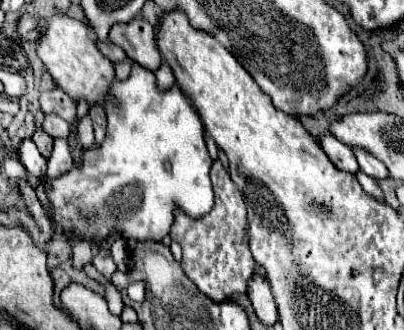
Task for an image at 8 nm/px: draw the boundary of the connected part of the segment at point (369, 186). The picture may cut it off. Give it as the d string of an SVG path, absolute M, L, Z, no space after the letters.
M362 171L360 173L356 173L356 177L358 177L358 181L360 181L360 185L364 187L364 191L366 193L370 193L372 197L376 197L376 199L384 199L384 195L382 195L382 189L380 189L380 185L376 183L376 181L372 181L368 175L364 175Z

